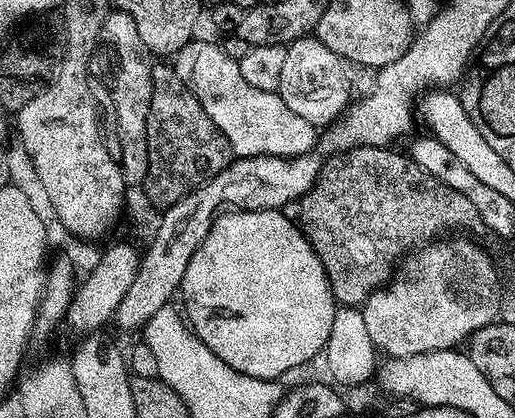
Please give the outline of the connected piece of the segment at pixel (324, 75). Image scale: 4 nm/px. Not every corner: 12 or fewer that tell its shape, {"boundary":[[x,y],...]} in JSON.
{"boundary":[[318,37],[285,48],[279,98],[311,125],[342,115],[348,62]]}

